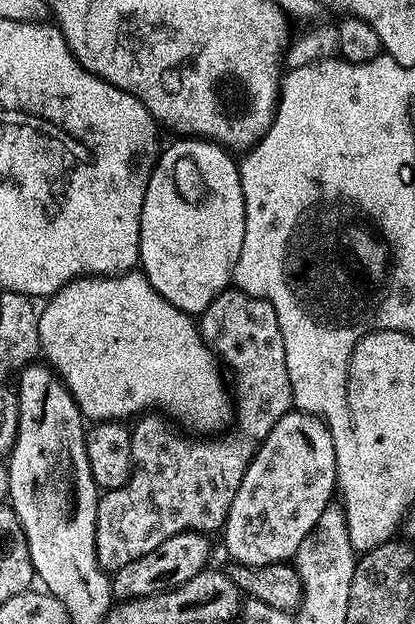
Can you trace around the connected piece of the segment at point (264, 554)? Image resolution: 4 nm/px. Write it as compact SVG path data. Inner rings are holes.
M294 408L282 416L274 428L270 428L270 436L266 436L246 468L242 484L238 484L234 504L230 504L230 512L222 527L224 546L233 558L231 561L241 566L265 566L295 559L302 540L310 536L314 524L318 524L318 516L322 516L324 509L333 501L332 493L336 494L337 490L336 445L330 436L330 428L317 414Z

